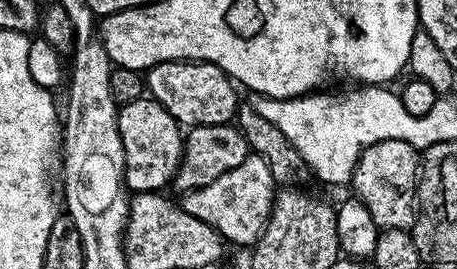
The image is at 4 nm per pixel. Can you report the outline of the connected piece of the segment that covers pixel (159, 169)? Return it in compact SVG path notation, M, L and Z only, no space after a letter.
M143 97L119 106L118 129L120 131L120 141L124 147L124 161L126 162L124 182L127 188L134 193L139 191L161 192L163 190L162 186L165 183L167 186L173 180L174 174L178 172L184 146L183 128L170 116L168 109L164 109L154 99Z

